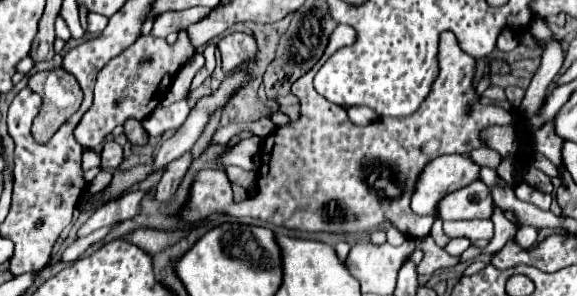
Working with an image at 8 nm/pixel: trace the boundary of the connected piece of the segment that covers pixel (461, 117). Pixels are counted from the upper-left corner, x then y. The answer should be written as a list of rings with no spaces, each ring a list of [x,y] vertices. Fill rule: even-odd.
[[[336,27],[330,35],[330,43],[326,47],[323,56],[304,77],[300,77],[292,85],[292,93],[300,99],[300,113],[302,117],[298,121],[292,121],[290,125],[278,127],[274,135],[264,139],[262,151],[260,151],[260,171],[256,179],[258,193],[242,203],[234,203],[231,183],[224,171],[216,169],[202,169],[194,175],[188,199],[184,203],[184,209],[180,211],[180,219],[184,223],[200,223],[202,219],[214,215],[214,213],[228,213],[232,217],[252,217],[270,225],[280,225],[286,229],[298,229],[306,233],[368,233],[370,229],[378,229],[384,223],[392,223],[400,229],[402,235],[408,239],[422,239],[430,235],[432,217],[420,217],[410,209],[410,197],[414,195],[416,183],[420,179],[422,169],[436,157],[446,153],[464,153],[468,155],[474,149],[486,147],[482,139],[482,131],[486,131],[492,125],[500,127],[514,127],[518,135],[528,135],[526,121],[514,111],[504,109],[498,105],[482,105],[480,97],[474,87],[474,73],[476,73],[476,61],[466,55],[454,37],[452,31],[440,33],[440,75],[432,85],[430,95],[426,101],[418,107],[418,111],[406,119],[400,119],[400,129],[368,129],[354,125],[346,109],[340,105],[330,103],[324,97],[314,97],[314,85],[312,79],[320,67],[330,58],[338,47],[352,45],[354,43],[354,31],[350,27]],[[438,139],[438,149],[434,153],[428,153],[428,141]]]

